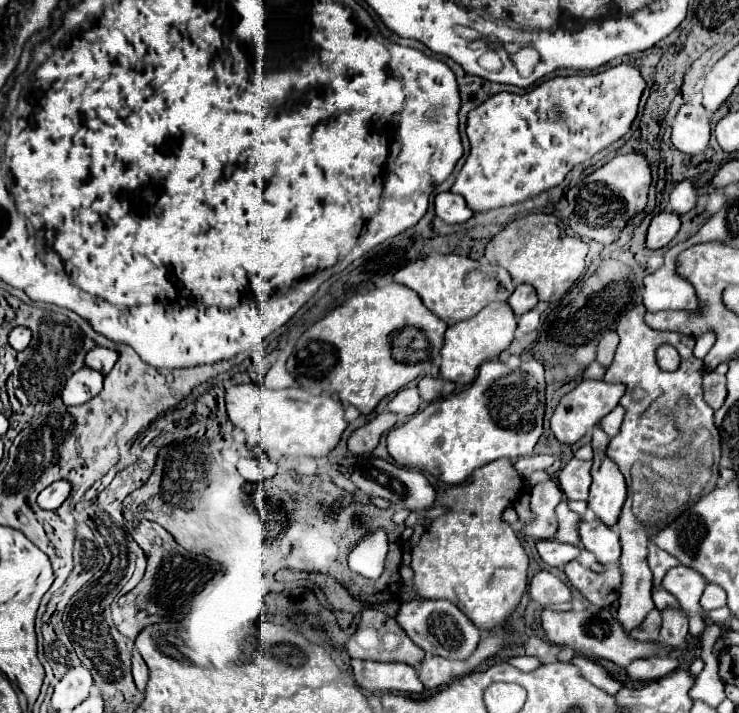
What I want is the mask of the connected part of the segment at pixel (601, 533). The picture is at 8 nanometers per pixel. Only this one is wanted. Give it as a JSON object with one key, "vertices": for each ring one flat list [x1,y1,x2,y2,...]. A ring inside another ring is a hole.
{"vertices":[[601,520,593,522,579,522,579,536,583,546,595,554,597,562,601,564,613,564,621,556,621,544,619,544,619,534,605,526]]}

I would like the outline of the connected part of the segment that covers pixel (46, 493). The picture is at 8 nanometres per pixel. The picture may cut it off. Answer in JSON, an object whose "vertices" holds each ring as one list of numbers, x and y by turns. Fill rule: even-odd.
{"vertices":[[57,480,39,494,37,504,45,510,57,510,69,498,69,494,71,494,69,480]]}

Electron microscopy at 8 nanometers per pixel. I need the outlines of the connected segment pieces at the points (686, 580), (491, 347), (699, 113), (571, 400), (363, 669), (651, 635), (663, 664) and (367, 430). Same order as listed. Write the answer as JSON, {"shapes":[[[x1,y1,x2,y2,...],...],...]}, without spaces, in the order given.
{"shapes":[[[679,564,675,568,669,568,669,572,663,576,661,586,669,590,681,608,689,616,689,634,701,646,701,632,705,630,705,620,703,620,703,608,699,604,699,598,707,586,707,582,691,568]],[[507,302,487,304,477,316,449,326,445,332,445,346,441,350,441,358,443,358,441,376,455,384,473,382,483,362,497,358,503,350,509,348,509,344,513,342,515,328,517,328,517,318]],[[685,104,673,120,673,146,683,154,699,154,709,144,709,114,703,106]],[[581,380,569,394,565,394,559,400,559,404,551,416,551,430,553,430,555,438,561,444,579,442,603,416,607,416,619,404,623,394,625,394,623,384,609,384,605,380]],[[351,660,351,668,357,686,369,692,423,692,423,684,409,664]],[[653,608,645,620,633,628,631,636,637,640,649,640,649,642,659,642,659,630,661,630,661,612,657,608]],[[673,656,639,658,627,666,627,674,633,680,657,680,679,668,679,660]],[[383,412,377,414,373,420,369,420,365,426,357,428,351,438,349,438,349,452,353,456,365,456,371,454,375,450,375,446,379,444,379,438,383,432,391,430,397,424,397,414,393,412]]]}

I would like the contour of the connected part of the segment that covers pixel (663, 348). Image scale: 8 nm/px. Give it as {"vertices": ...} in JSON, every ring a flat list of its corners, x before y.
{"vertices":[[661,345,656,352,657,363,663,370,676,370,681,363,681,358,671,345]]}

